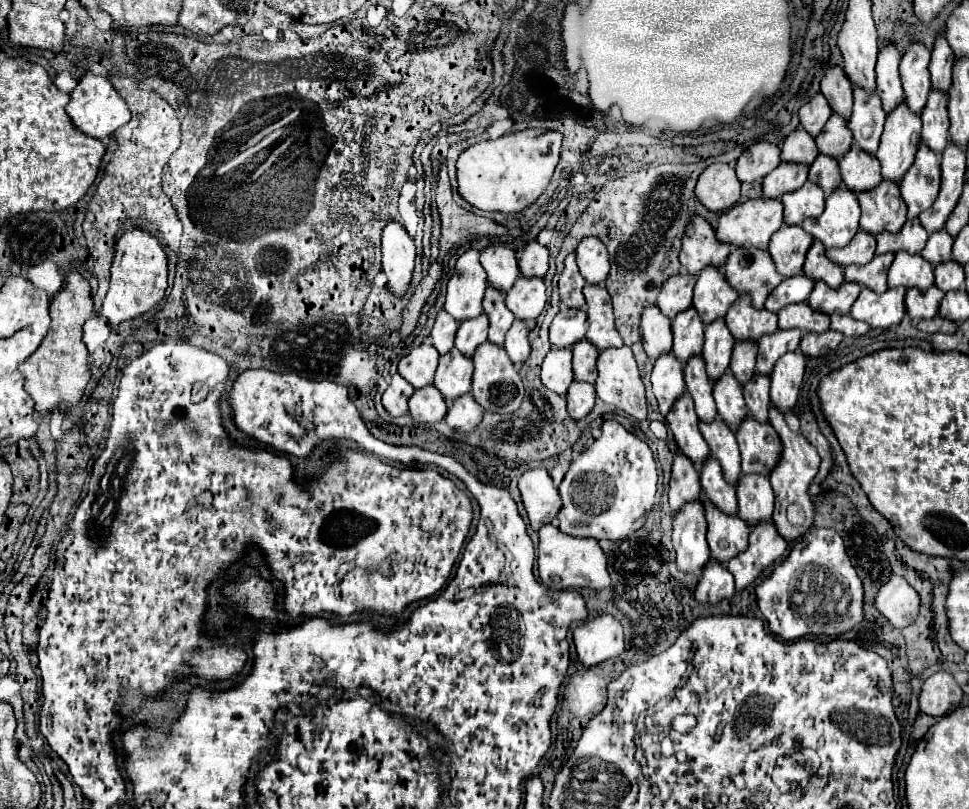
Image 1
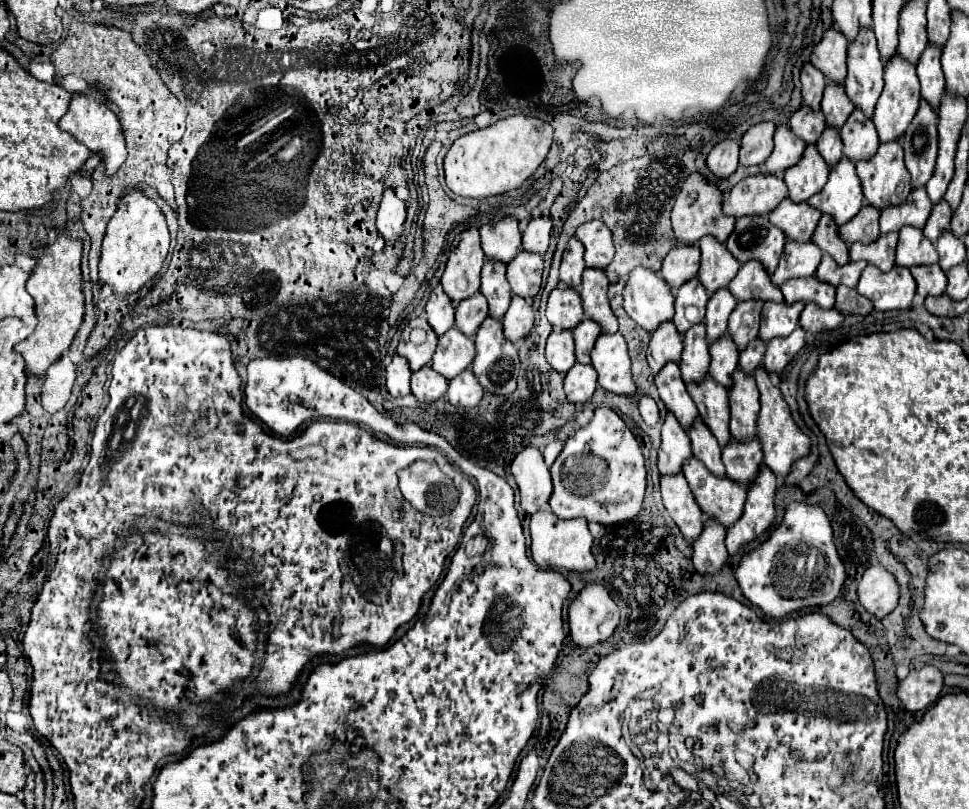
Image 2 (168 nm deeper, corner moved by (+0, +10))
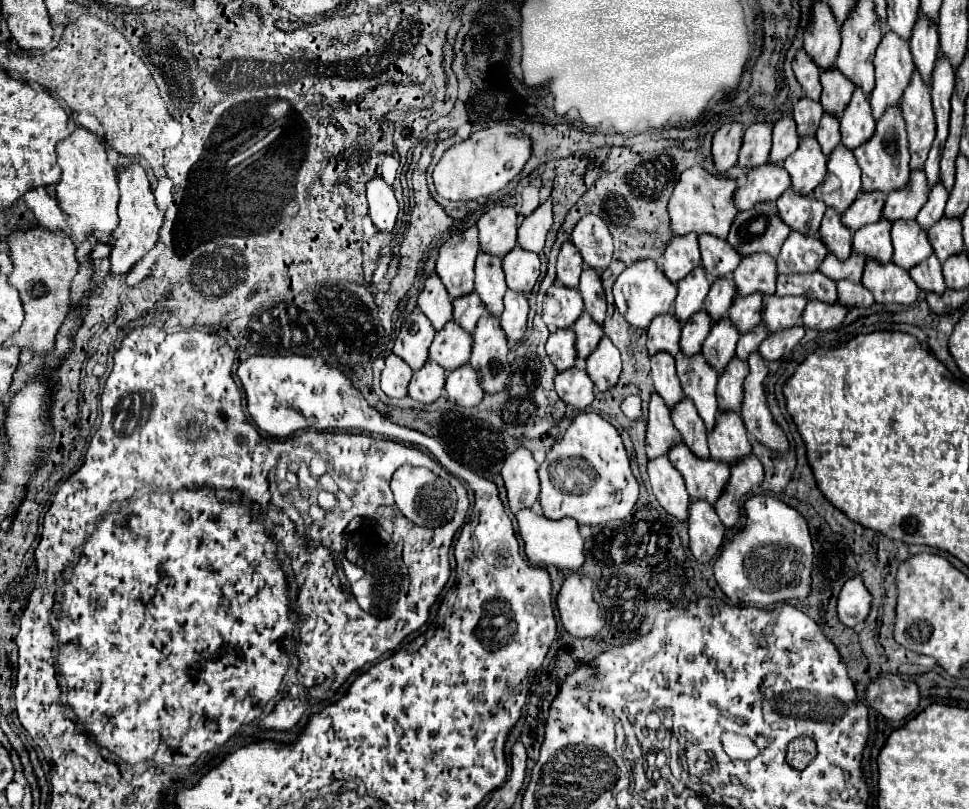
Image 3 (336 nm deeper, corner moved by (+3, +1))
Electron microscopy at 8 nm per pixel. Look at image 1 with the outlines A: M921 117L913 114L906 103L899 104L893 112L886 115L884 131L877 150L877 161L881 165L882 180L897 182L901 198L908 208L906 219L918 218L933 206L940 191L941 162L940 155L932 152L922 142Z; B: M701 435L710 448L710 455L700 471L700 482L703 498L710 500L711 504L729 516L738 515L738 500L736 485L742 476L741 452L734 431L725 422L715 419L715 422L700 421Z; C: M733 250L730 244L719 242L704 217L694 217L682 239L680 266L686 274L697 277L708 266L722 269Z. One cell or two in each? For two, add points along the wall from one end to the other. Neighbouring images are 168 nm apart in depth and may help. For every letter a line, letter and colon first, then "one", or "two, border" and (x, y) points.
A: two, border (921, 140), (917, 145), (912, 163), (905, 171), (899, 183)
B: two, border (710, 455), (718, 461), (722, 476), (735, 486)
C: one

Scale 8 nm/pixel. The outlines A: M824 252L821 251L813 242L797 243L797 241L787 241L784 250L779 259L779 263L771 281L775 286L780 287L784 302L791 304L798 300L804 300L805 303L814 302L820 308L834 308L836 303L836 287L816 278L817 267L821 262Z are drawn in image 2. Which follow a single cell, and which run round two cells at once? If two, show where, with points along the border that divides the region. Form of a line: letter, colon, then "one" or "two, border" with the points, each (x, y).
A: two, border (814, 275), (789, 278), (780, 287)

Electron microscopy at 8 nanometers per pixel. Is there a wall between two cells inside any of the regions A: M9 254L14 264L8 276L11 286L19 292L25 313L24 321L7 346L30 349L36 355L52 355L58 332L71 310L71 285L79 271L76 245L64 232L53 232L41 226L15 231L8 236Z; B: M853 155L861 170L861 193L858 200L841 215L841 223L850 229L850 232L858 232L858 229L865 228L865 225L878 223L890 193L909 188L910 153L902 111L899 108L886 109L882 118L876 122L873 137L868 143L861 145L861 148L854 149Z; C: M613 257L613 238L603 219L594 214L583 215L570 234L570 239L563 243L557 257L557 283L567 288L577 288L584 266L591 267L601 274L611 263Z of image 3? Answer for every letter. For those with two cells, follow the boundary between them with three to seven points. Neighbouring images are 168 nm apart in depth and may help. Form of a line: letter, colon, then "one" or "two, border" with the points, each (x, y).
A: one
B: two, border (861, 192), (878, 191), (886, 196)
C: two, border (570, 239), (579, 252), (585, 265)

